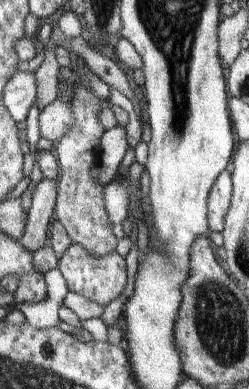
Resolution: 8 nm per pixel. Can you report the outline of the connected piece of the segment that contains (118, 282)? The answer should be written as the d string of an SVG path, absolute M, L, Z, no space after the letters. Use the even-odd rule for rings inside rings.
M72 243L65 250L65 254L61 256L58 269L65 278L69 291L84 296L89 302L95 302L95 304L101 304L104 307L117 299L127 284L125 259L117 251L107 254L107 256L101 256L101 258L93 258L83 246L79 246L79 243Z

